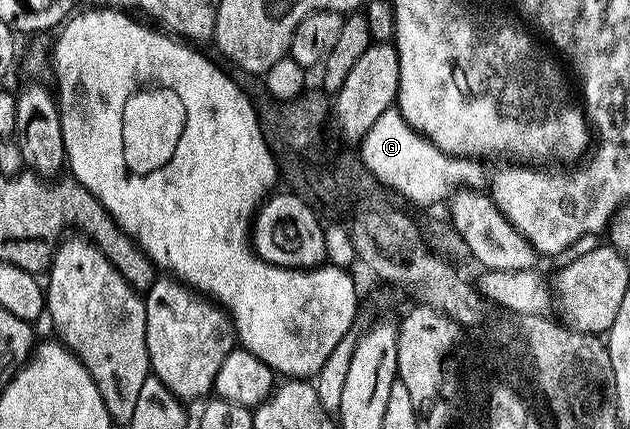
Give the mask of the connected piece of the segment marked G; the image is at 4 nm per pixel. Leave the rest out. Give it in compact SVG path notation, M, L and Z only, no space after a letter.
M397 108L380 115L358 145L358 155L377 184L418 205L432 205L449 198L458 188L483 190L488 171L469 156L448 156L404 121Z

